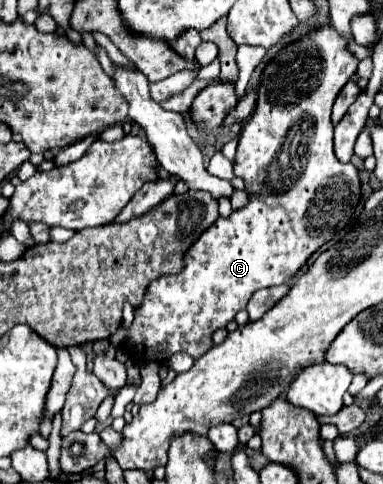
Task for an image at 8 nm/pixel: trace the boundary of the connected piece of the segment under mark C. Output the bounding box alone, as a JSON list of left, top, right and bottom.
[125,24,361,362]

